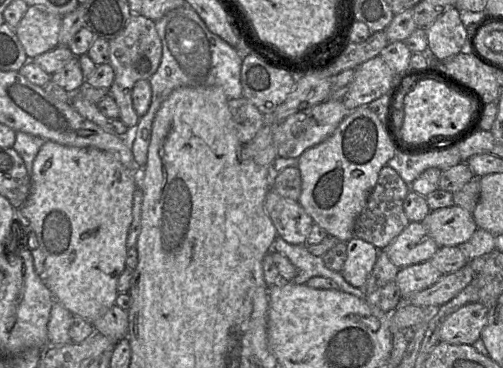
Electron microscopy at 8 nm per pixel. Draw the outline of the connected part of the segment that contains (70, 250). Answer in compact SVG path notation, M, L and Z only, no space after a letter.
M45 141L37 153L30 175L30 194L26 203L19 209L25 216L36 235L38 247L45 255L44 271L41 274L46 286L51 291L55 301L61 303L73 316L80 316L93 324L116 303L118 295L117 283L126 268L127 236L132 222L134 192L137 189L137 177L127 169L113 154L94 147L69 147L53 141Z

